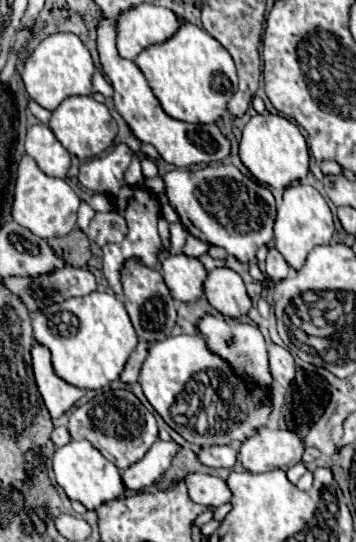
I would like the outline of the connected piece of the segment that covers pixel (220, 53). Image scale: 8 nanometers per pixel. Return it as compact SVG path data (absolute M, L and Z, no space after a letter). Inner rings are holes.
M183 22L165 42L139 52L133 62L145 74L163 110L175 120L195 124L217 122L237 88L235 64L229 52L209 32L191 22Z

